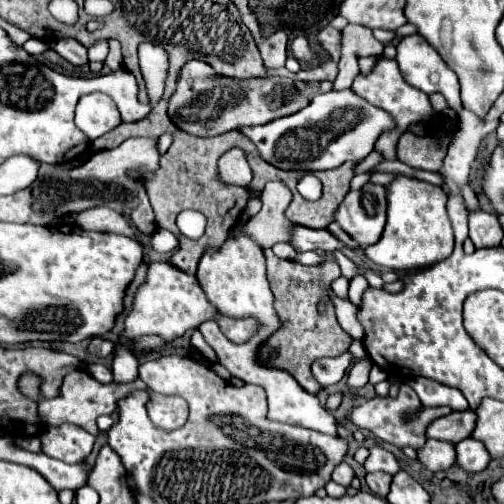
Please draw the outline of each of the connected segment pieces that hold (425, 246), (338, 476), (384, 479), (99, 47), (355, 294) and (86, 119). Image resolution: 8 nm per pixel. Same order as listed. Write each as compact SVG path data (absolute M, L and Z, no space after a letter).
M397 175L397 179L391 185L387 185L387 191L391 195L387 225L381 239L375 245L367 245L363 249L365 257L393 271L427 269L447 259L453 251L453 229L445 211L447 205L445 191L437 185L411 179L405 175Z
M347 463L337 465L335 471L333 471L333 481L339 483L339 485L343 485L343 487L349 487L349 483L351 483L353 477L355 477L355 473L353 473L351 465L347 465Z
M369 473L365 477L365 481L367 481L371 493L375 493L379 497L387 497L389 485L391 485L391 475L387 475L387 473Z
M99 39L99 43L91 45L87 49L87 55L89 55L89 61L104 62L107 57L107 39Z
M357 275L351 283L349 283L349 301L353 303L353 305L361 305L361 297L363 297L363 293L367 291L367 287L369 287L369 283L363 275Z
M91 93L79 99L75 123L93 141L115 129L121 123L121 115L111 97L103 93Z

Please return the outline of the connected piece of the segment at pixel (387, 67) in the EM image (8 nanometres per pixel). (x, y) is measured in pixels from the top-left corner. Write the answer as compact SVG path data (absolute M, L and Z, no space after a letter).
M379 57L379 61L377 61L373 73L371 73L371 75L357 75L351 89L353 89L355 93L359 93L359 97L371 101L371 105L381 107L381 109L385 109L387 113L391 113L391 115L395 117L395 121L397 121L397 129L393 129L393 133L383 133L383 137L379 137L379 141L377 141L377 145L375 145L375 151L383 153L385 159L391 159L391 161L395 159L397 139L401 137L401 133L407 131L407 127L409 127L411 123L437 123L437 121L439 121L439 115L431 109L429 97L427 97L423 91L411 87L411 85L403 79L403 75L401 75L399 65L397 65L395 59Z

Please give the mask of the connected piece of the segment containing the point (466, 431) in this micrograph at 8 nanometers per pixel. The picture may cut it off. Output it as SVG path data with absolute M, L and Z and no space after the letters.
M471 409L453 411L453 413L433 421L427 427L427 437L429 439L443 439L443 441L459 443L459 441L471 437L471 433L475 429L475 421L477 421L477 415Z

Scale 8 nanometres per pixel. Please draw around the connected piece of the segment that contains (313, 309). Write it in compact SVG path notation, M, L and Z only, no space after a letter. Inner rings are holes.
M271 248L264 250L266 259L266 275L275 298L277 313L283 321L283 327L271 335L271 339L261 347L261 361L265 365L275 365L279 369L287 369L301 385L307 385L309 393L323 391L321 385L313 379L311 363L321 357L335 357L349 349L351 337L341 329L331 299L327 291L332 282L341 276L339 265L335 261L323 265L307 266L297 261L279 259ZM319 302L325 302L325 312L319 313Z

